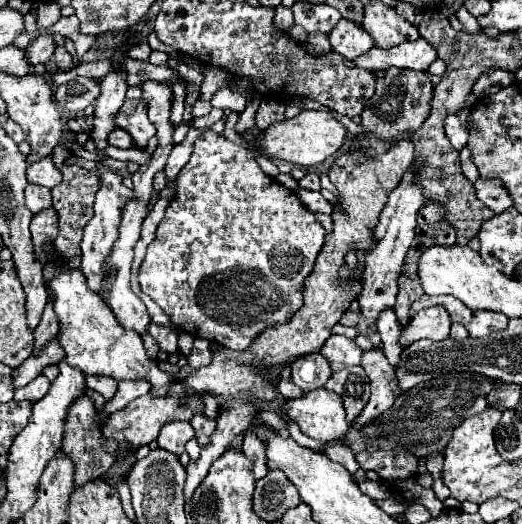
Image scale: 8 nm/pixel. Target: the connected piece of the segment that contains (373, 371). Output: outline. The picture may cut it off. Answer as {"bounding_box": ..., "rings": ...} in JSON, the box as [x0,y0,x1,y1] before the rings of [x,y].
{"bounding_box":[353,350,403,430],"rings":[[[367,350],[363,352],[363,370],[371,380],[371,398],[367,406],[361,410],[359,418],[353,420],[353,426],[361,430],[385,410],[389,410],[399,394],[403,394],[393,366],[389,366],[383,350]]]}

